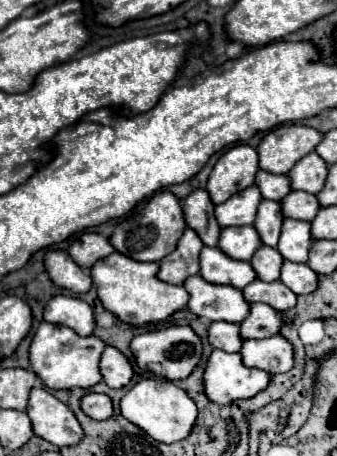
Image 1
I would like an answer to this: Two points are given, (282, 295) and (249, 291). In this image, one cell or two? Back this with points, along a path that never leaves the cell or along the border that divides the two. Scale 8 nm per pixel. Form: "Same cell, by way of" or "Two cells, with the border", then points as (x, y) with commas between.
Same cell, by way of (267, 286)

